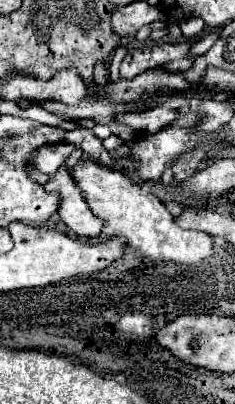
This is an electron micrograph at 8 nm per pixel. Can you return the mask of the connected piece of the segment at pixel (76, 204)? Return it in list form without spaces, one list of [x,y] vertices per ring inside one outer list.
[[[59,167],[59,171],[51,177],[51,181],[45,185],[47,191],[59,193],[59,217],[61,221],[79,237],[99,237],[103,229],[103,221],[91,215],[85,199],[81,197],[81,191],[69,177],[65,167]]]

